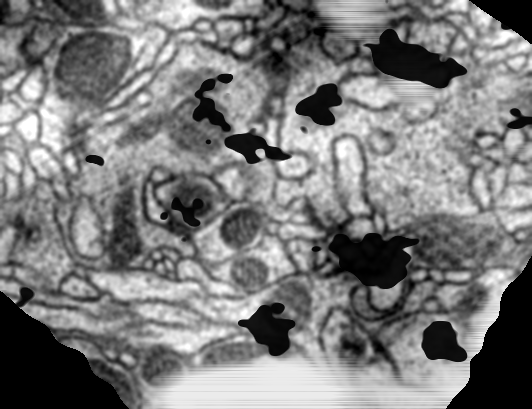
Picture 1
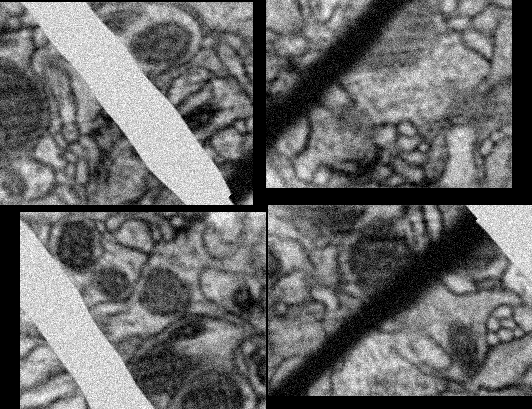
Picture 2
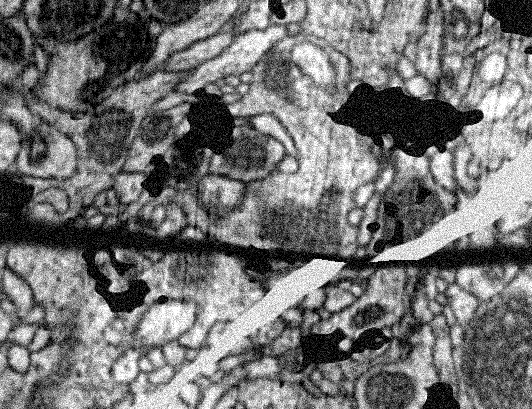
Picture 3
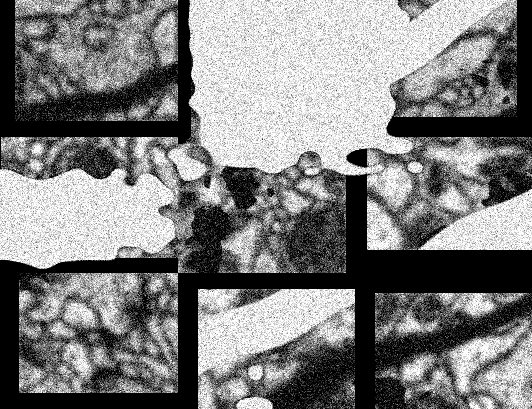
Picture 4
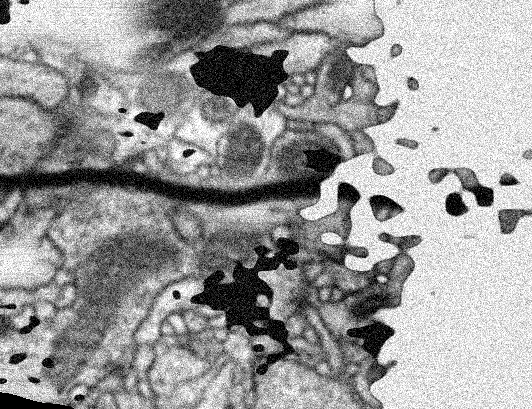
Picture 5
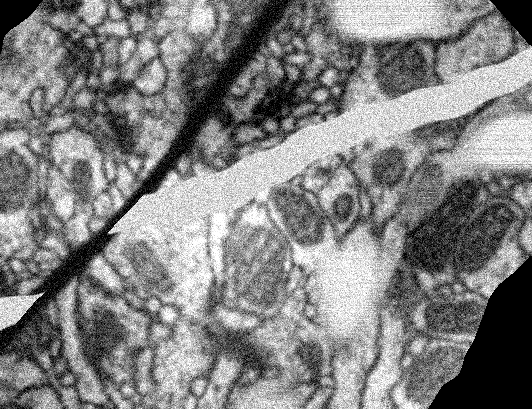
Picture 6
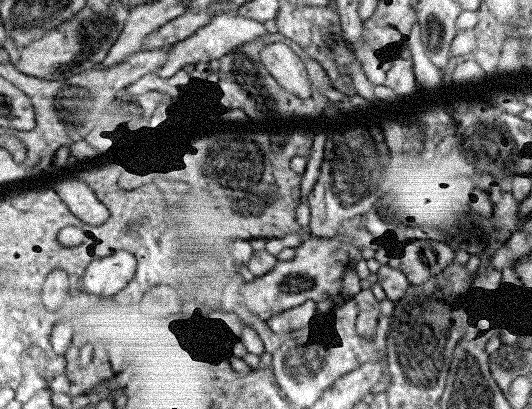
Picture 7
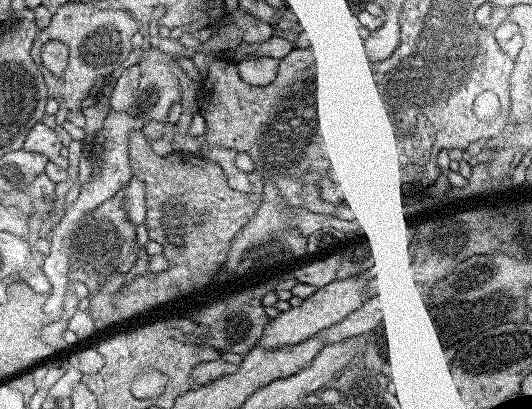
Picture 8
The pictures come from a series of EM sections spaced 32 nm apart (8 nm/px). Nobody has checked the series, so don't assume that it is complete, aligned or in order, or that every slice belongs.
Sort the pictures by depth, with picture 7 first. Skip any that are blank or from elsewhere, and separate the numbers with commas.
7, 1, 3, 2, 5, 4, 8, 6

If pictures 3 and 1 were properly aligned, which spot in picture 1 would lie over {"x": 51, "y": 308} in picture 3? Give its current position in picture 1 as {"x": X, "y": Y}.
{"x": 463, "y": 155}

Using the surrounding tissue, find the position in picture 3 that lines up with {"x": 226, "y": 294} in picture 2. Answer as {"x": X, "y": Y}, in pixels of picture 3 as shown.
{"x": 51, "y": 150}

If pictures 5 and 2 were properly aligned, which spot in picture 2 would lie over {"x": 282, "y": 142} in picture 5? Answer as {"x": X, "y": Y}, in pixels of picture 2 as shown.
{"x": 501, "y": 264}

